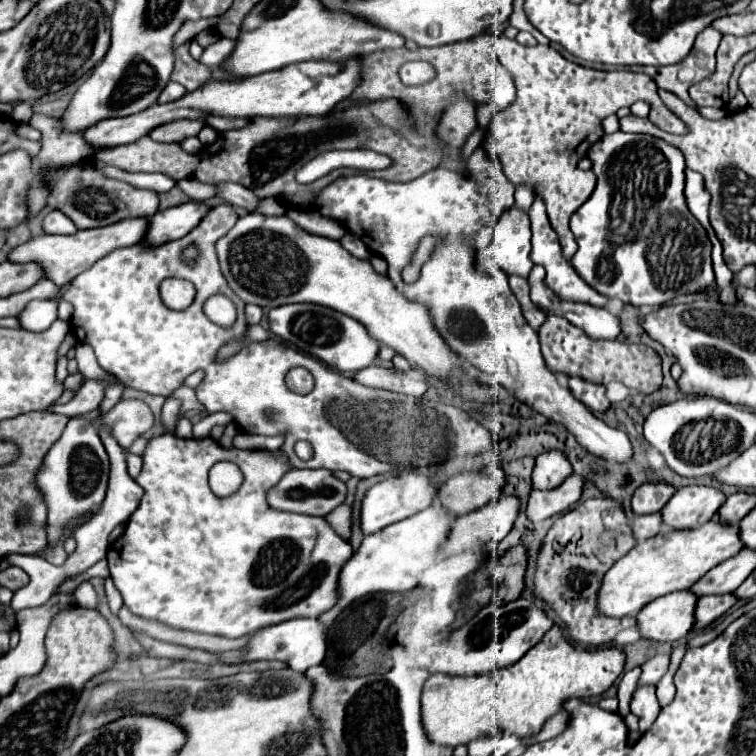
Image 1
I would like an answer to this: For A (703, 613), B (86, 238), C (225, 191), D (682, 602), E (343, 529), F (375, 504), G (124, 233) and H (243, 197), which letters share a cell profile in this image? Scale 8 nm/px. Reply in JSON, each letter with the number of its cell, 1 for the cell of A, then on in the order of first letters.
{"A":1,"B":2,"C":3,"D":4,"E":5,"F":6,"G":2,"H":3}

